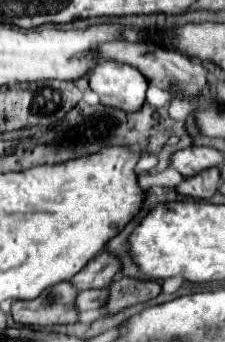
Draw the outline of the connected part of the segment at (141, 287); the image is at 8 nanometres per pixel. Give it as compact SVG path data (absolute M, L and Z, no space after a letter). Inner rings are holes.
M116 278L110 286L110 298L104 306L108 314L116 314L132 304L148 302L162 292L160 284L154 280L138 280L138 278Z

